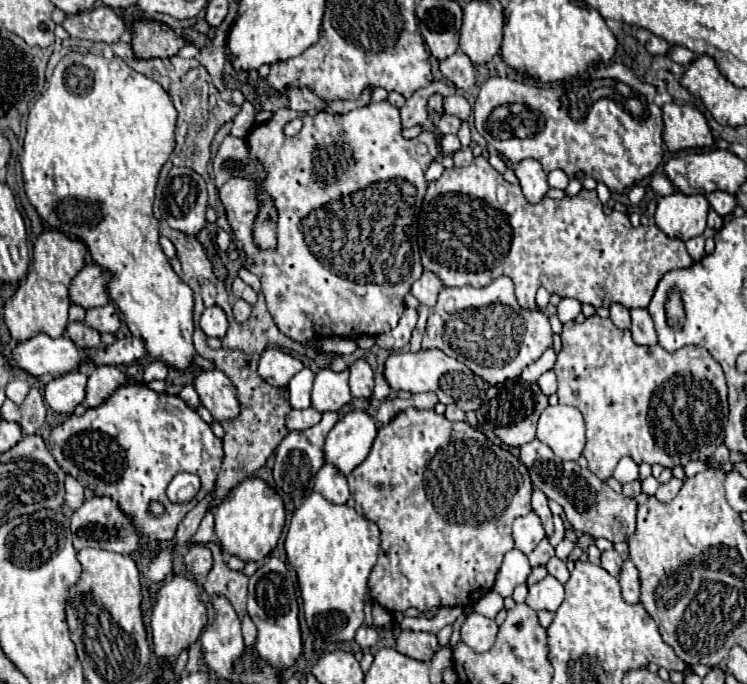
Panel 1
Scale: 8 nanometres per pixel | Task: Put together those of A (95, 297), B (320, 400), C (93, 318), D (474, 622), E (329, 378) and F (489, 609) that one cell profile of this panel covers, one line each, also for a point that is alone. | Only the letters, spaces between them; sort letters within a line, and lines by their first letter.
A
B E
C
D
F

